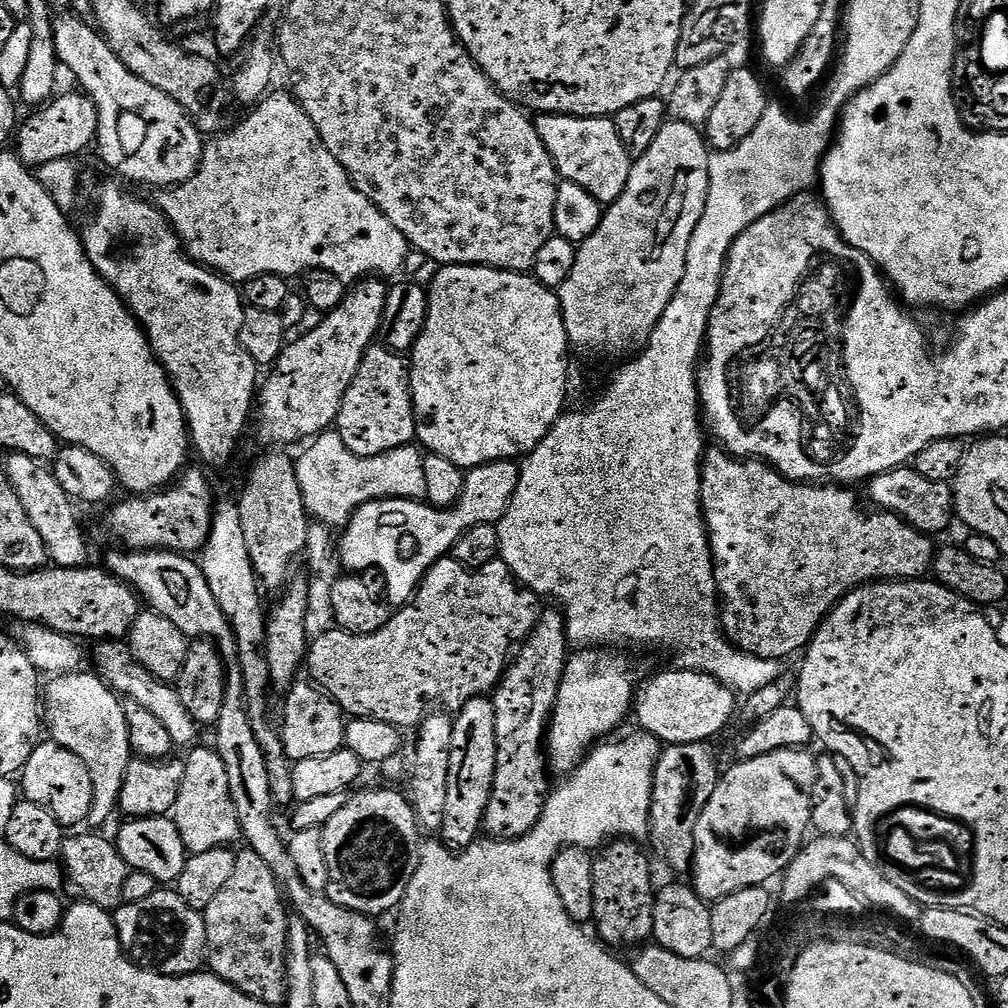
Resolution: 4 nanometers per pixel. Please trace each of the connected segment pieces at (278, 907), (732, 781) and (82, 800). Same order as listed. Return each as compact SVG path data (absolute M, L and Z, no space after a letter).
M241 851L236 857L234 878L226 882L218 898L203 909L204 921L208 926L207 967L213 976L222 978L242 994L255 1000L261 1000L266 1006L283 1005L288 999L288 921L290 908L280 883L274 878L274 870L262 862L257 852Z
M804 748L774 750L770 754L762 754L762 758L740 760L736 762L736 765L734 765L729 772L727 769L727 771L721 775L719 782L714 786L714 794L710 794L710 802L706 802L706 806L698 818L698 826L696 827L696 850L690 869L690 876L693 876L693 880L690 880L691 887L695 888L697 894L704 900L715 902L726 898L730 894L738 894L738 890L759 888L767 885L769 883L767 880L772 880L775 876L777 879L777 877L783 874L790 866L792 859L802 850L802 841L809 835L807 832L810 832L812 828L812 793L816 786L816 774L818 771L817 757L812 757L808 752L810 751Z
M41 742L30 754L30 762L26 762L22 773L24 779L23 795L38 806L50 810L54 818L58 818L65 826L80 824L92 815L94 802L94 782L86 762L78 758L69 748L63 748L55 742Z

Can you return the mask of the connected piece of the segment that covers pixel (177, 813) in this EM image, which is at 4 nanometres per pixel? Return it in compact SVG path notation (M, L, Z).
M196 746L184 764L184 781L182 790L178 794L178 802L174 809L174 819L178 830L182 834L182 840L187 846L189 853L205 852L215 848L226 848L235 845L235 840L241 839L240 819L234 806L234 798L230 794L230 774L226 774L226 762L222 762L219 752L215 747L200 748Z

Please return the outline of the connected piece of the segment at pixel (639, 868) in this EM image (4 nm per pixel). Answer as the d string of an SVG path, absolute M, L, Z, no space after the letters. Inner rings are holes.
M617 838L601 847L595 853L592 869L594 870L594 914L592 920L600 933L599 939L609 949L632 948L643 945L653 939L654 914L652 907L656 901L657 889L652 888L652 864L648 856L639 848L637 841L632 838Z

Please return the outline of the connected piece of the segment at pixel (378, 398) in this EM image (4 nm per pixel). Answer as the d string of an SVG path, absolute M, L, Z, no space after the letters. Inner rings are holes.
M383 346L369 348L354 382L350 382L342 398L334 428L349 450L359 456L377 456L395 448L409 447L416 440L409 361L401 353Z

